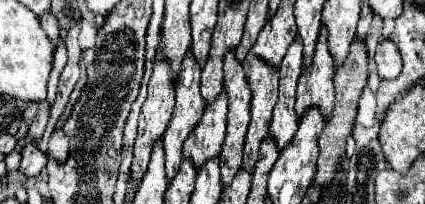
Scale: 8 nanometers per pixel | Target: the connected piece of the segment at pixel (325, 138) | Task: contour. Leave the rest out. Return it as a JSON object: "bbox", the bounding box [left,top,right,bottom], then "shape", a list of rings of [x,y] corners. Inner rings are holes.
{"bbox":[315,37,367,185],"shape":[[[355,37],[349,49],[347,59],[335,69],[335,107],[331,113],[331,119],[325,121],[323,133],[319,137],[319,161],[317,161],[317,173],[315,173],[315,183],[319,185],[327,185],[333,179],[333,173],[337,169],[339,159],[345,155],[345,141],[353,129],[355,123],[355,115],[357,115],[357,103],[361,97],[363,87],[367,85],[367,45],[363,39]]]}

